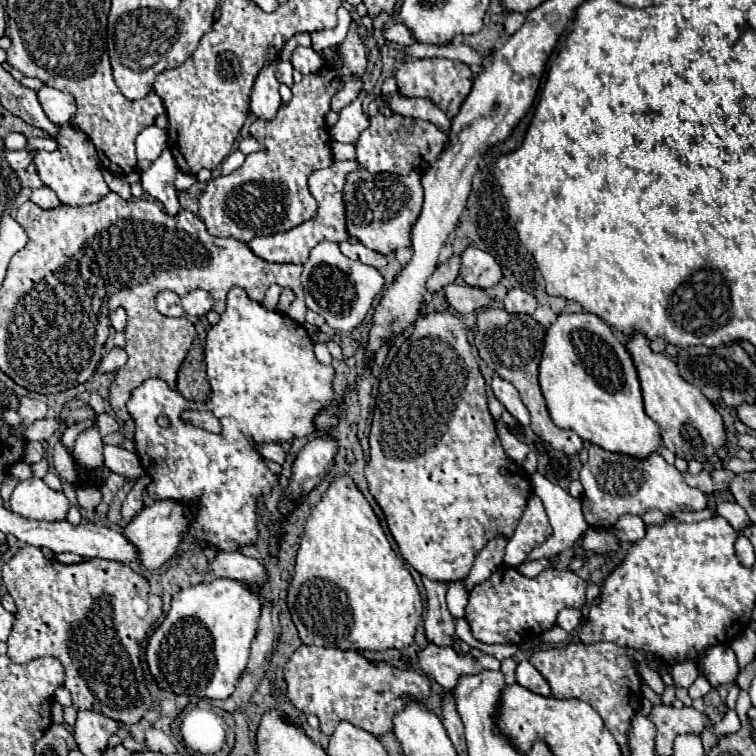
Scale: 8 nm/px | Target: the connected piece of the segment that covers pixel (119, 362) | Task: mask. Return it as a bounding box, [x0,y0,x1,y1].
[97,347,127,373]

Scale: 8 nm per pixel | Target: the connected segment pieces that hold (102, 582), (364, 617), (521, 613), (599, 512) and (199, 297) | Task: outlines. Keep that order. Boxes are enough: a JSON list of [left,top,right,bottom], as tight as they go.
[[1,545,163,725],[287,475,423,651],[465,565,587,645],[579,445,709,527],[183,289,213,317]]

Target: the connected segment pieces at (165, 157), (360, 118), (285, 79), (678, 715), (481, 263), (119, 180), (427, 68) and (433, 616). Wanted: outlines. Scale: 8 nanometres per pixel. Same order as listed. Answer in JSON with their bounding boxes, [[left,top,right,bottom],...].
[[141,149,181,215],[333,101,369,143],[277,61,293,87],[651,705,709,755],[459,247,503,289],[103,171,133,199],[397,59,473,119],[423,577,455,647]]

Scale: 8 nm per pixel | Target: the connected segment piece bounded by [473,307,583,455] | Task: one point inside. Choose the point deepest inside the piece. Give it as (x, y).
(512, 345)

